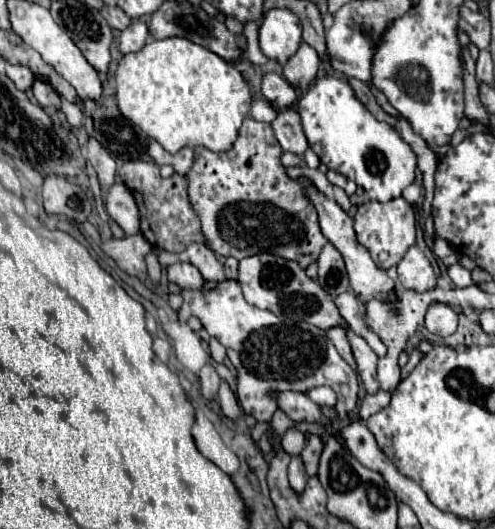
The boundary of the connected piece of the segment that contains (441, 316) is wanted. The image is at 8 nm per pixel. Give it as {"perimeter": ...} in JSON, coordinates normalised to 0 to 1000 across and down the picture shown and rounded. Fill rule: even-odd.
{"perimeter":[[[879,573],[859,595],[859,618],[887,637],[903,637],[923,626],[923,592],[907,577]]]}

